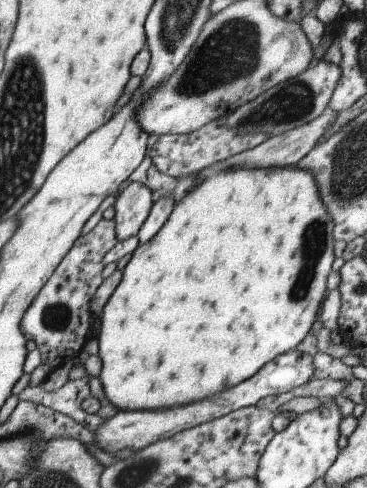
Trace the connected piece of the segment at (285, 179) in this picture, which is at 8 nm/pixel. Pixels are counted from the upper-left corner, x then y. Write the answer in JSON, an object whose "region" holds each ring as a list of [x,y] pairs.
{"region":[[[284,166],[284,168],[260,168],[260,170],[256,170],[256,168],[252,168],[252,170],[236,168],[236,170],[224,170],[224,172],[220,170],[216,176],[206,178],[206,180],[202,179],[198,182],[192,191],[185,194],[176,206],[173,206],[172,212],[170,212],[170,216],[168,216],[168,220],[166,220],[166,224],[156,232],[156,236],[154,236],[150,242],[146,242],[146,244],[139,244],[138,248],[134,250],[132,258],[123,269],[120,284],[118,284],[116,290],[114,290],[109,301],[104,305],[104,308],[102,308],[101,328],[98,340],[100,348],[99,356],[102,360],[103,367],[99,374],[99,380],[100,384],[102,384],[102,390],[104,390],[106,398],[108,398],[108,402],[110,402],[112,406],[116,406],[119,411],[150,410],[150,408],[152,408],[152,410],[162,410],[162,408],[174,408],[174,406],[184,406],[184,404],[200,402],[200,400],[212,398],[214,394],[224,392],[224,390],[228,390],[228,388],[238,386],[240,382],[252,378],[252,376],[254,376],[254,374],[256,374],[266,362],[270,362],[270,360],[274,360],[277,356],[286,354],[286,352],[289,352],[290,350],[294,350],[296,346],[308,336],[308,332],[312,330],[312,324],[317,320],[320,305],[328,291],[326,289],[327,279],[332,271],[332,264],[336,258],[334,256],[334,242],[336,242],[336,240],[334,240],[334,226],[336,226],[336,224],[334,224],[334,220],[332,220],[332,216],[330,216],[326,204],[324,204],[322,198],[320,198],[316,178],[312,176],[312,172],[308,172],[308,170],[300,170],[300,168],[296,168],[296,166]]]}

